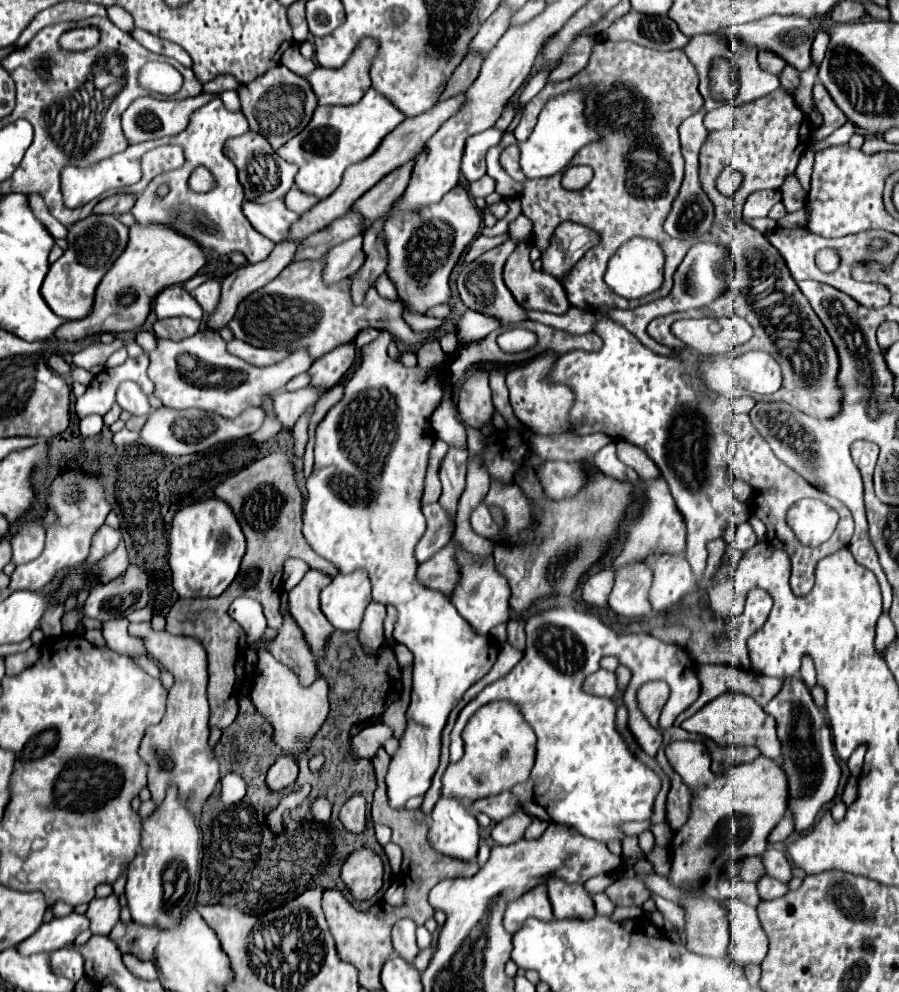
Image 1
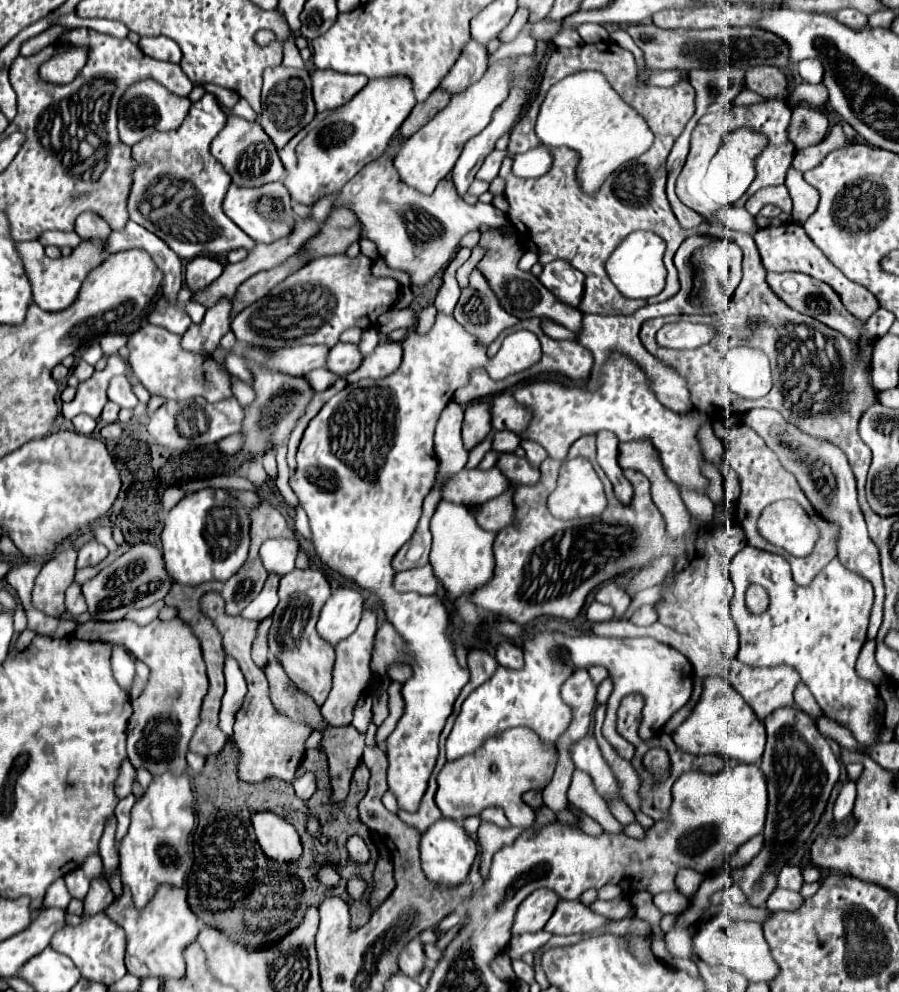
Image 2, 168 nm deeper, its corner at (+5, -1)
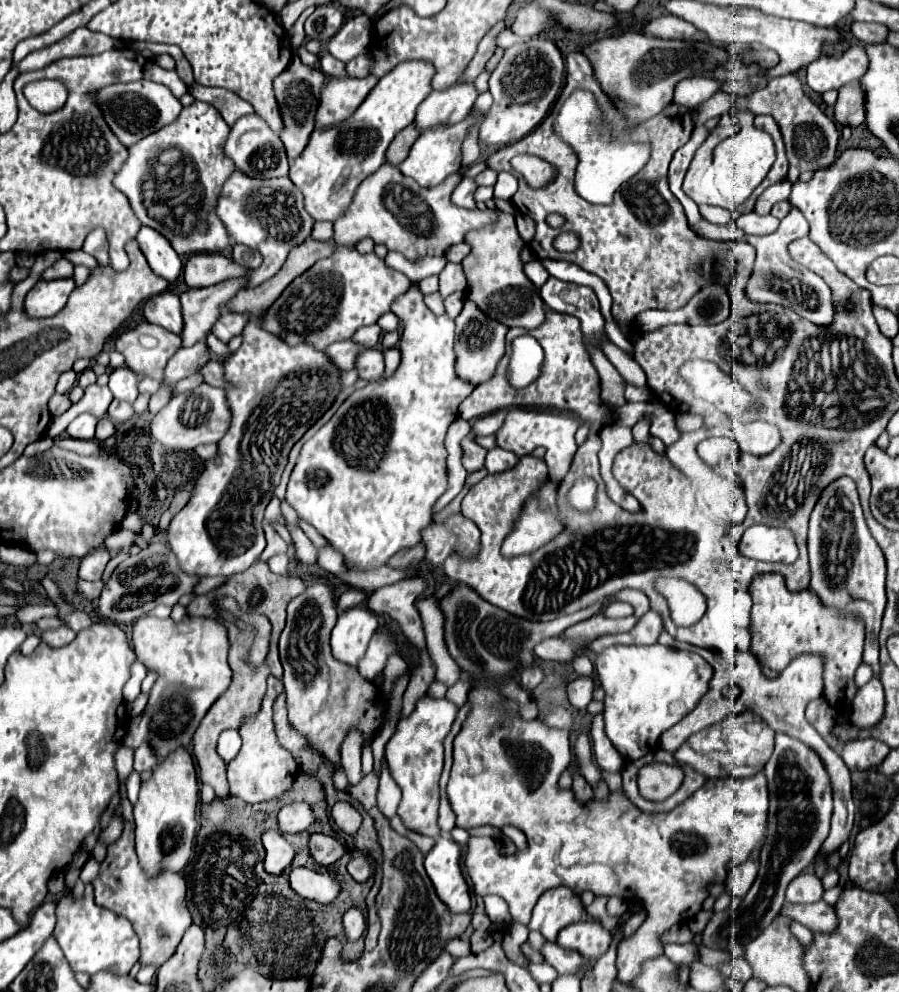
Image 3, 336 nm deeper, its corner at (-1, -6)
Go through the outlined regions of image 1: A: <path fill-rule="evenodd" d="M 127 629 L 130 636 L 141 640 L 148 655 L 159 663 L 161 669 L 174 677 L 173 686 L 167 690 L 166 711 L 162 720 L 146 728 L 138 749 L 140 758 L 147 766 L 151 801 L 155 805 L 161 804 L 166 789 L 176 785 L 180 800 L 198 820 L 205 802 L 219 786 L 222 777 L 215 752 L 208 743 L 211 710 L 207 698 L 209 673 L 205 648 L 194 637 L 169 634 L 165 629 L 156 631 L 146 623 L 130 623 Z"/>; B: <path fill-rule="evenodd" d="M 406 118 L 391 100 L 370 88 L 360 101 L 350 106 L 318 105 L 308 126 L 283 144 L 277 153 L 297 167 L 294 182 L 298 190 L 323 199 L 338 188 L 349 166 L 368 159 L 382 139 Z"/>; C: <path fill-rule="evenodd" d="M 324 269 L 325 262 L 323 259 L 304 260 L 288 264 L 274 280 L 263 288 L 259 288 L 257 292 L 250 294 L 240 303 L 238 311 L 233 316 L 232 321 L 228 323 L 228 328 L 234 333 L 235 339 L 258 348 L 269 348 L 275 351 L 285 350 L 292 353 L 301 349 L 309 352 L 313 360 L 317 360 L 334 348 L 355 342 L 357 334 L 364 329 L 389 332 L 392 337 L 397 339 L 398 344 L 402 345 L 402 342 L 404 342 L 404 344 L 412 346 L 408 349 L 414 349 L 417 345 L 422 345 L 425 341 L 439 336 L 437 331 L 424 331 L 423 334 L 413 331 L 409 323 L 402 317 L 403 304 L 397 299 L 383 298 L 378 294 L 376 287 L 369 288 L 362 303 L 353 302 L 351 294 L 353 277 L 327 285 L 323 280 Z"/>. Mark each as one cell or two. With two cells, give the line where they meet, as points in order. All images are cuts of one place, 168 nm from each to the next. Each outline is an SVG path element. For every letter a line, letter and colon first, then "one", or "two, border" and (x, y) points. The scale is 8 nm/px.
A: one
B: one
C: one

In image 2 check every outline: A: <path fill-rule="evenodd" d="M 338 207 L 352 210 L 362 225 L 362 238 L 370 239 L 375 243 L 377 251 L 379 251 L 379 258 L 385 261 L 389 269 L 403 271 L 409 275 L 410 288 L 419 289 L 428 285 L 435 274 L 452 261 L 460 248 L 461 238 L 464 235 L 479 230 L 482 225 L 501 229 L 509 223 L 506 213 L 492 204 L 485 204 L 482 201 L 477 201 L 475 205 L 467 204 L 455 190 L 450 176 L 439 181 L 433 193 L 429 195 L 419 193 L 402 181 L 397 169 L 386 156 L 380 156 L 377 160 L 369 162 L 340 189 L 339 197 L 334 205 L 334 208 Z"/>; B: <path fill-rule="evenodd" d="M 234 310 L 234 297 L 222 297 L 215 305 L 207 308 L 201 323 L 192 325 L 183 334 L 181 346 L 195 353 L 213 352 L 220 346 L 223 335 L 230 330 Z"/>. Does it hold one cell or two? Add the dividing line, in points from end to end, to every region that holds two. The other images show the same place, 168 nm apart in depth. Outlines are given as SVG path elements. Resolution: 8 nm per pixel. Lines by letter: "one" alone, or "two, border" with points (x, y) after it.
A: one
B: one

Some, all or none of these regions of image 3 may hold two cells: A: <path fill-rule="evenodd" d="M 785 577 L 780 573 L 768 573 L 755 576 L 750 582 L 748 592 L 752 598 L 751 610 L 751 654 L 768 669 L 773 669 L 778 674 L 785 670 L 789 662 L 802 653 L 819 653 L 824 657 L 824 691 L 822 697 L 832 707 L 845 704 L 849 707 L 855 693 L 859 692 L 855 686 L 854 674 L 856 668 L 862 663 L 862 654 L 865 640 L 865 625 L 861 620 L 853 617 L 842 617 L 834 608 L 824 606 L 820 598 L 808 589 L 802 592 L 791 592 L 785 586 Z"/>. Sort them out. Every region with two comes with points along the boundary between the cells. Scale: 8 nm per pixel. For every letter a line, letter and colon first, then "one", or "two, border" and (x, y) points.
A: one

